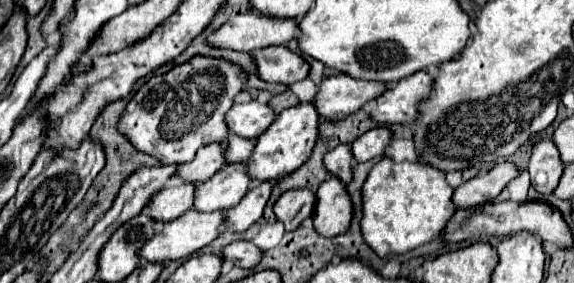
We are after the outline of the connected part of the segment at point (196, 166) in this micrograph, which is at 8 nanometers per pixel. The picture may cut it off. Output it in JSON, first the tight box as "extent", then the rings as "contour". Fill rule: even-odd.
{"extent":[176,143,224,183],"contour":[[[212,143],[202,149],[198,149],[194,161],[182,163],[176,169],[176,175],[186,181],[186,183],[202,183],[208,181],[218,169],[224,167],[224,145],[222,143]]]}

